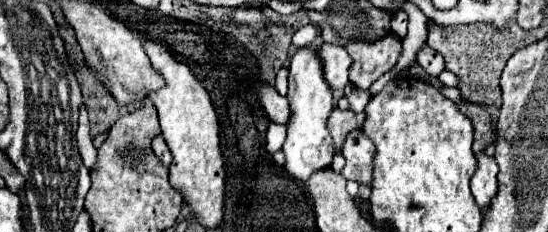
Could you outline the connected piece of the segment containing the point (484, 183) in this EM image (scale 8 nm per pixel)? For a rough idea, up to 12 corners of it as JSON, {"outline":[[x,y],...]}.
{"outline":[[484,151],[476,155],[472,195],[486,209],[496,193],[498,165]]}

